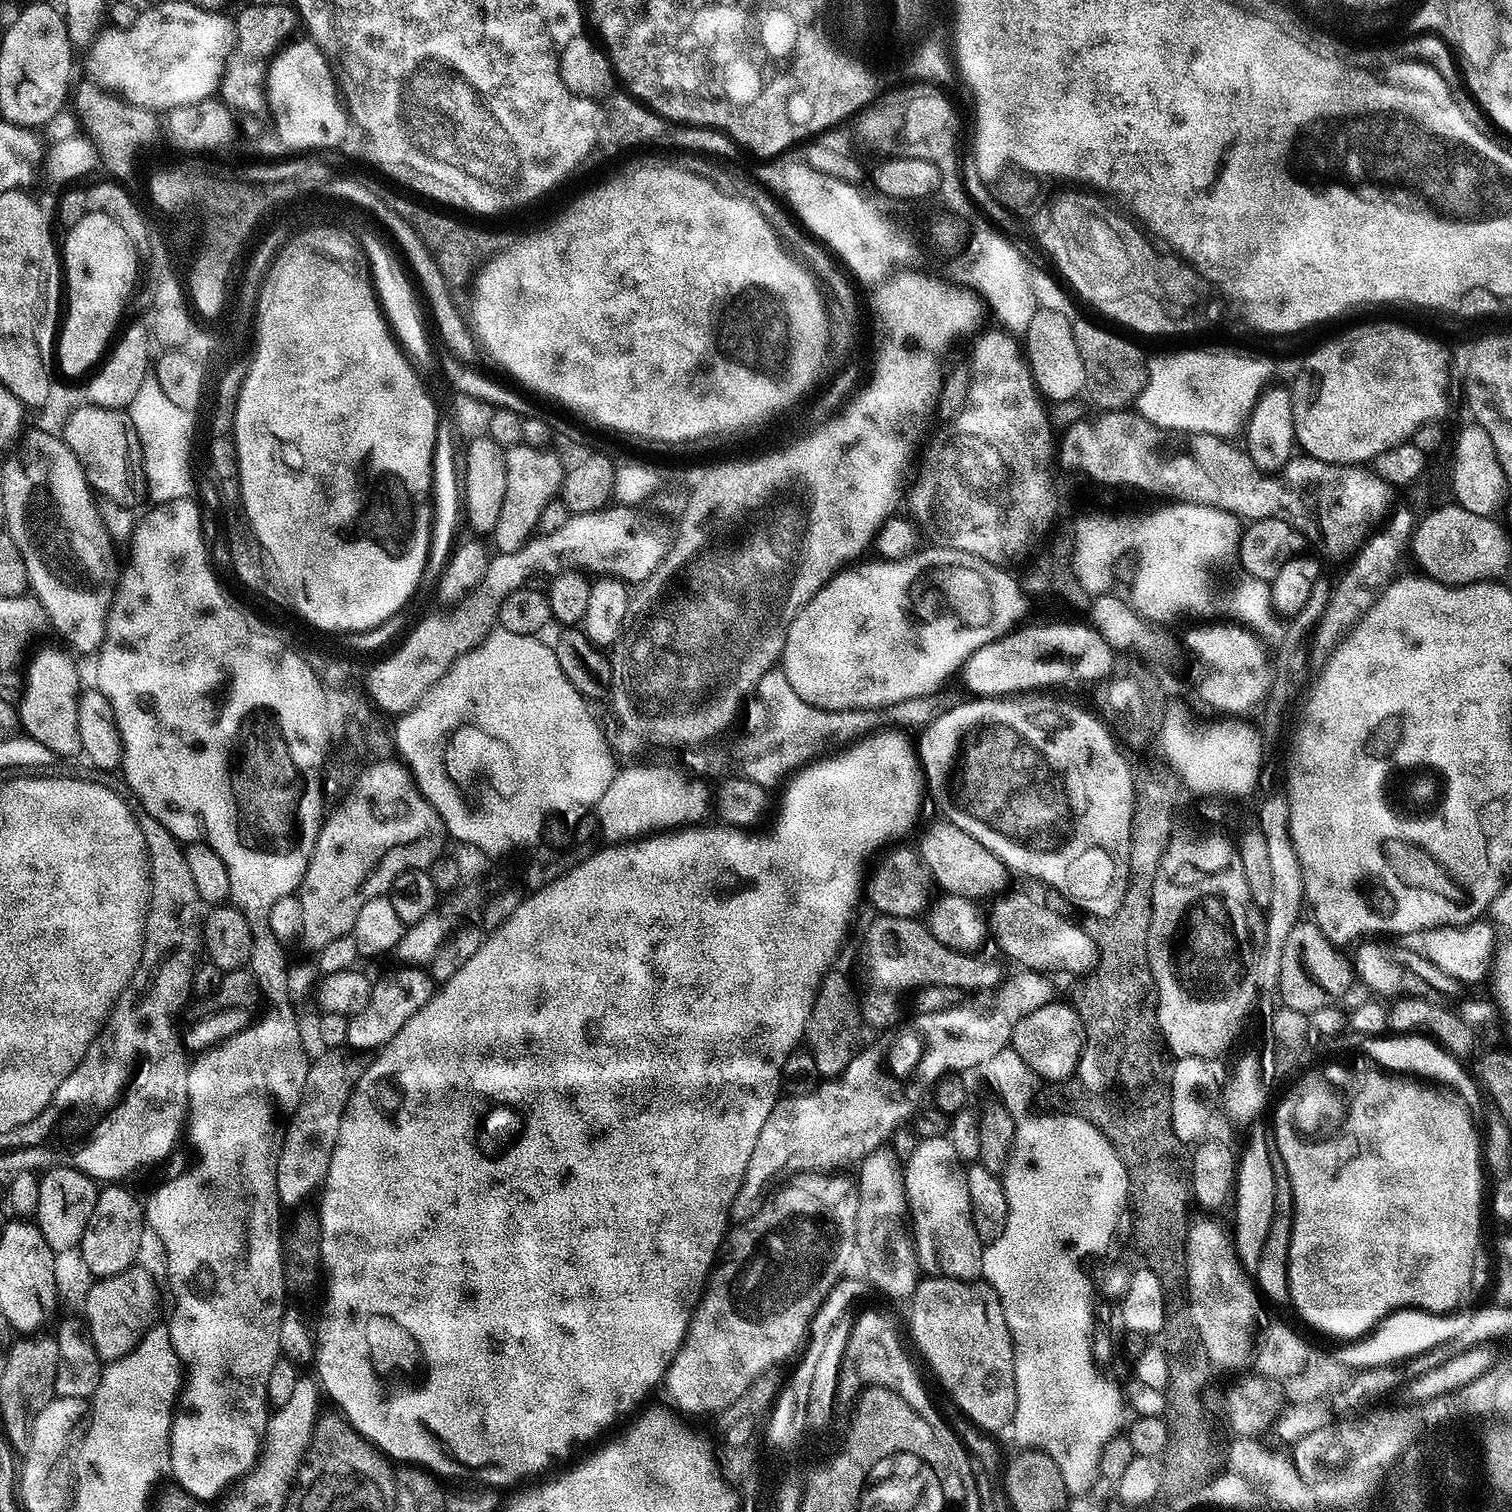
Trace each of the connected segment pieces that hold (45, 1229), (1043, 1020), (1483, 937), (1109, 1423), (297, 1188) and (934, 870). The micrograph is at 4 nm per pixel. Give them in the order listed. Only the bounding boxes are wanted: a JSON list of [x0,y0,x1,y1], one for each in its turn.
[[34,1166,97,1254],[1010,1002,1083,1082],[1402,921,1495,984],[982,1108,1129,1494],[276,1050,366,1206],[918,818,1004,898]]

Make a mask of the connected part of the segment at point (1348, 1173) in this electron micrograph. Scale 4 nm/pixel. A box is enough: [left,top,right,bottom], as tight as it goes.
[1274,1070,1486,1342]

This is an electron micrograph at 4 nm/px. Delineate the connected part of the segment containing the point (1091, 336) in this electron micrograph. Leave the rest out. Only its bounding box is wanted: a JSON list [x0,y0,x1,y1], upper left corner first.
[1072,317,1148,410]

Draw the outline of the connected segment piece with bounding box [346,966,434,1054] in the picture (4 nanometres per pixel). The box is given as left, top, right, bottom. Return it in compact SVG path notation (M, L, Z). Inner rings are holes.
M423 967L400 968L400 971L392 973L385 980L376 980L372 988L372 997L357 1016L353 1016L349 1022L349 1036L347 1047L368 1054L368 1051L379 1050L385 1044L389 1044L396 1034L430 1002L434 991L434 981Z

